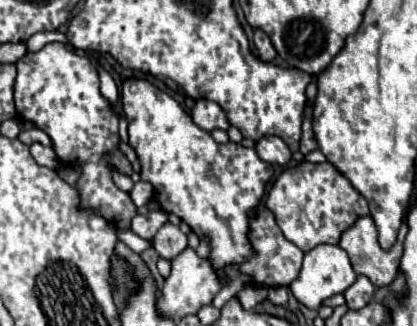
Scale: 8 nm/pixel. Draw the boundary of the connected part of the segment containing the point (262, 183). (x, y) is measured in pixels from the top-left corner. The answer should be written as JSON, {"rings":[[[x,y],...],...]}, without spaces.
{"rings":[[[130,78],[130,80],[124,80],[124,84],[122,84],[122,108],[124,108],[124,114],[126,114],[126,118],[128,118],[130,146],[136,150],[136,154],[138,154],[138,158],[140,158],[140,166],[142,166],[140,176],[142,176],[142,180],[146,180],[146,182],[150,182],[150,184],[154,186],[154,192],[156,192],[154,198],[158,200],[160,208],[162,208],[164,212],[172,212],[172,214],[180,216],[180,218],[182,218],[182,220],[184,220],[184,222],[186,222],[186,224],[188,224],[196,234],[200,234],[200,236],[208,234],[208,238],[210,238],[210,246],[212,246],[210,260],[212,260],[212,264],[214,264],[216,270],[222,270],[226,264],[244,262],[246,258],[250,258],[254,252],[252,252],[250,240],[246,238],[246,234],[248,234],[248,214],[250,214],[252,208],[256,208],[256,206],[260,204],[260,200],[262,200],[262,196],[264,196],[264,190],[266,190],[266,184],[268,184],[268,180],[270,180],[270,176],[272,176],[272,166],[270,166],[268,162],[264,162],[264,160],[256,154],[254,148],[244,148],[242,144],[234,144],[234,142],[216,144],[214,138],[210,136],[210,132],[198,128],[198,126],[192,122],[190,114],[186,114],[184,108],[182,108],[182,106],[180,106],[172,96],[168,96],[168,94],[162,92],[162,90],[158,90],[152,82],[148,82],[148,80],[144,80],[144,78]]]}

